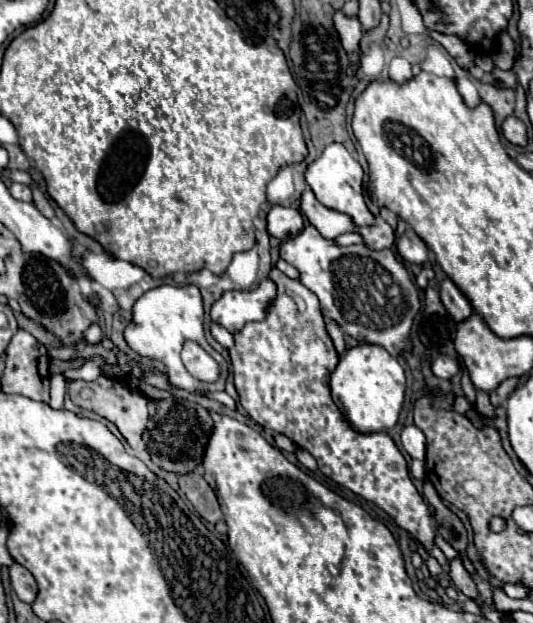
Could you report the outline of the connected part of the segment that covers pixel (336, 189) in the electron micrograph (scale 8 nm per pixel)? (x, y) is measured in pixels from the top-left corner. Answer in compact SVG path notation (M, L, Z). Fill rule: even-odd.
M329 144L323 154L307 166L305 172L305 180L311 186L315 198L337 212L343 212L347 216L353 218L353 224L359 226L371 226L375 222L373 214L369 212L365 198L363 198L363 168L361 164L347 152L347 148L343 144Z

